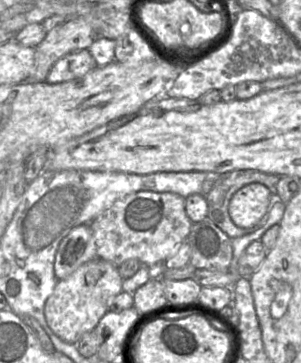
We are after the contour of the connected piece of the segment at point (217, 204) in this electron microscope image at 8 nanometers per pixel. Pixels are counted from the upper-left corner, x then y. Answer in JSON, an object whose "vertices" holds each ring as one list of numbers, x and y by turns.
{"vertices":[[235,170,221,174,212,190,205,196,208,204,207,218,219,227,230,239,252,233,257,227,240,228,230,219,228,206,236,191,250,183,261,183,275,189,280,177,257,170]]}

